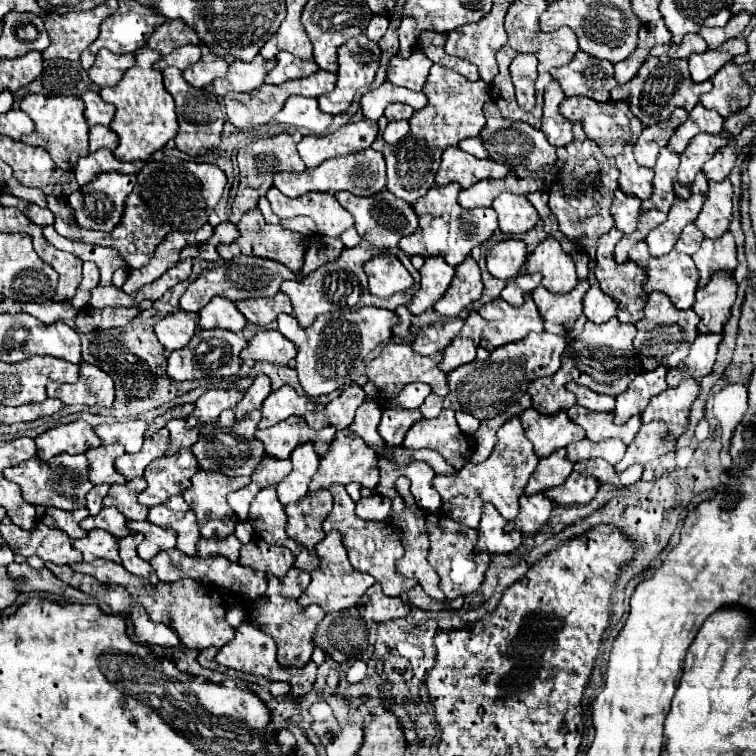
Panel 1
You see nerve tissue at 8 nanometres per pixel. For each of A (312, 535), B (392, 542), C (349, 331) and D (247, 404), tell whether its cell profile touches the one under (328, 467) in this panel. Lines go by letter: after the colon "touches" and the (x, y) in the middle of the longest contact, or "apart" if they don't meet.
A: touches (318, 489)
B: touches (335, 483)
C: apart
D: apart

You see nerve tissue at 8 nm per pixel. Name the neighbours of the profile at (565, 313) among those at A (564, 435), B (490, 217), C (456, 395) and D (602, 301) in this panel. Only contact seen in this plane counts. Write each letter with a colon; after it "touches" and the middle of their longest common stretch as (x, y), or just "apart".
A: apart
B: apart
C: touches (555, 333)
D: touches (582, 300)

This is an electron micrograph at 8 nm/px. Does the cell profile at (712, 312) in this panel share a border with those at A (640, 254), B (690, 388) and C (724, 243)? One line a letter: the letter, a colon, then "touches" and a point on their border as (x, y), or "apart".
A: touches (695, 297)
B: apart
C: touches (713, 273)

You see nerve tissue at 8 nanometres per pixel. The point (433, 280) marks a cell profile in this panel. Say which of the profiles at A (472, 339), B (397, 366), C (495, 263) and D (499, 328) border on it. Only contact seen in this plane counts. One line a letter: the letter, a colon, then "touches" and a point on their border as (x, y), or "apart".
A: apart
B: apart
C: apart
D: apart

